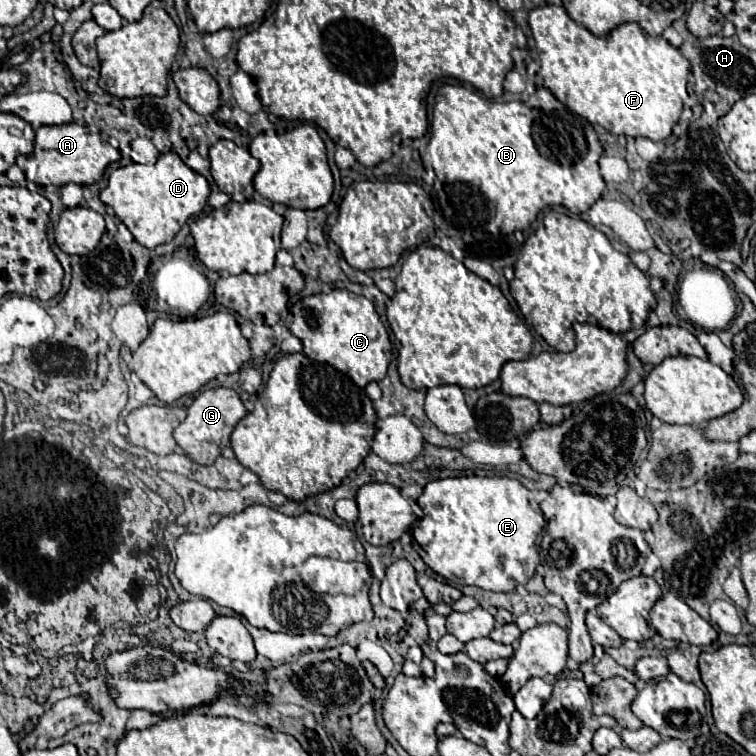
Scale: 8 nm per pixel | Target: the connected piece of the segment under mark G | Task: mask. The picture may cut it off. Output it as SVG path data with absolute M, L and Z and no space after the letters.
M215 387L199 393L187 409L185 421L173 431L173 439L185 451L185 455L197 465L213 465L221 451L229 445L229 437L235 425L245 417L245 407L239 395L227 387Z

